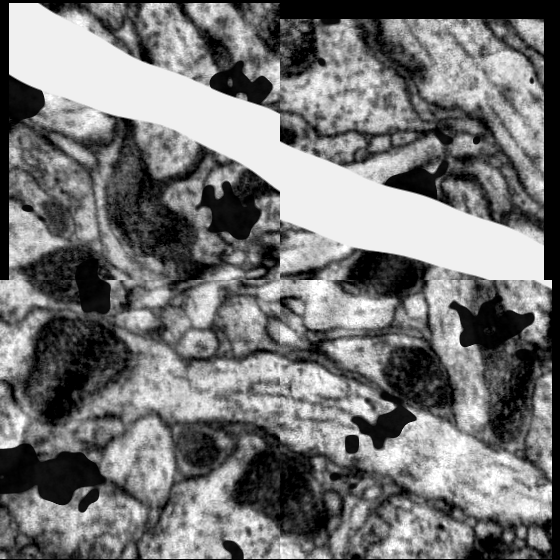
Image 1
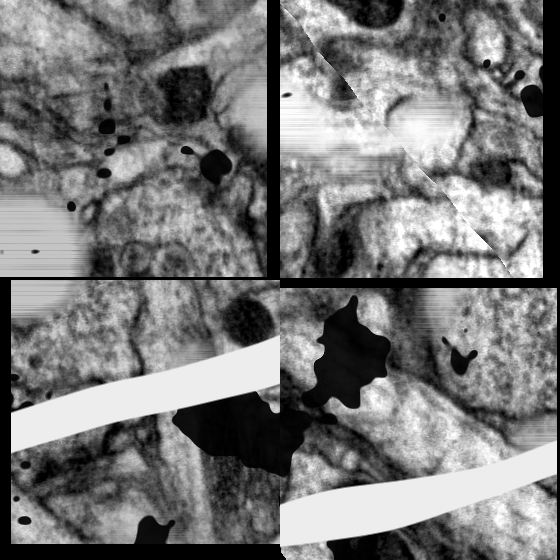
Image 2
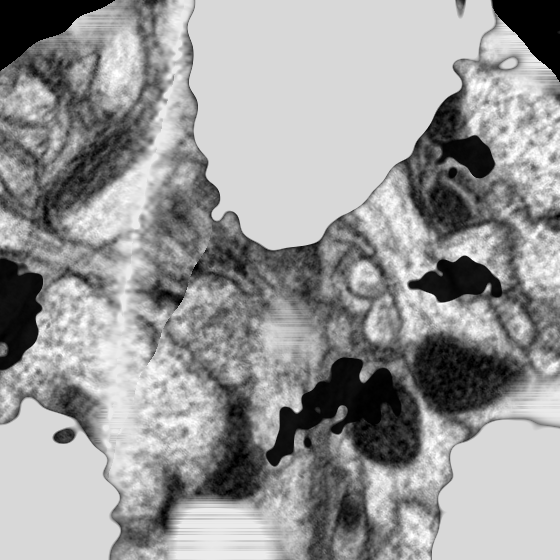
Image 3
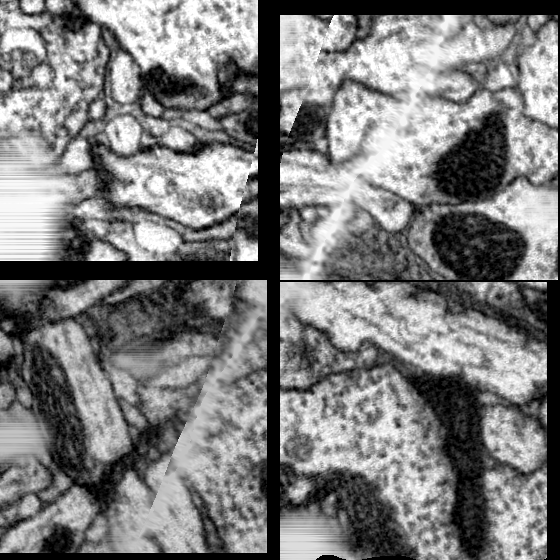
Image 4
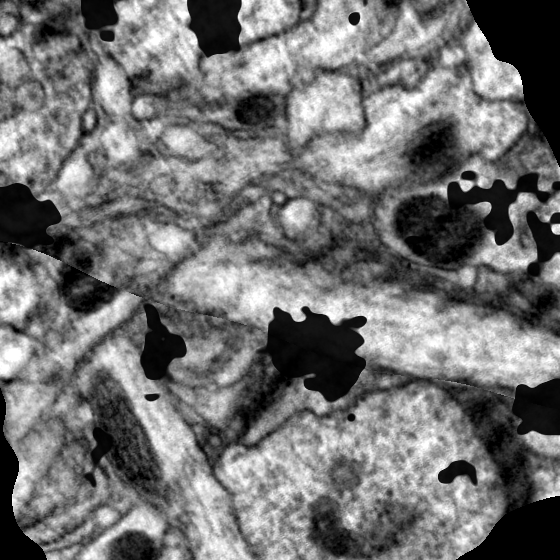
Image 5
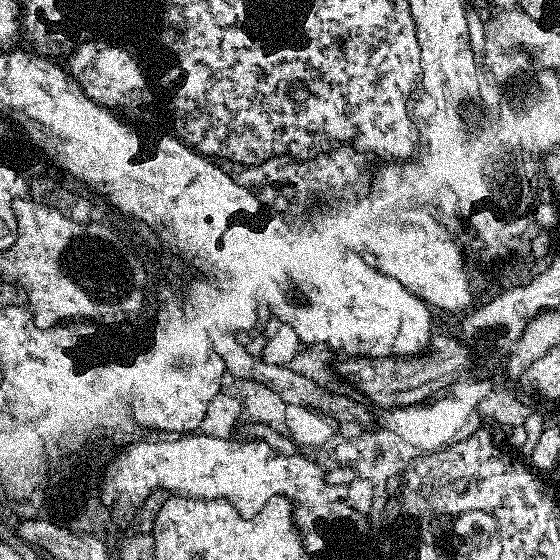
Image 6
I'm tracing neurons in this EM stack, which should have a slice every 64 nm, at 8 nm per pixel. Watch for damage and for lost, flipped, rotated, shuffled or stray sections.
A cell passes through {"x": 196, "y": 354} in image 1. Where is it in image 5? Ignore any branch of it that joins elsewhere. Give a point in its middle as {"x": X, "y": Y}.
{"x": 299, "y": 217}

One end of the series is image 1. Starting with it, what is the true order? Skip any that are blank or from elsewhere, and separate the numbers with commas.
1, 3, 4, 5, 2, 6

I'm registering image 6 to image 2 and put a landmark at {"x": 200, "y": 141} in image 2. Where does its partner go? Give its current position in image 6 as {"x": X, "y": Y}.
{"x": 503, "y": 404}

